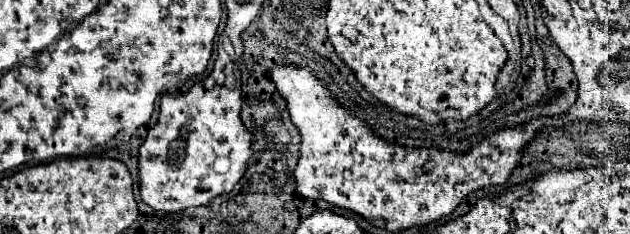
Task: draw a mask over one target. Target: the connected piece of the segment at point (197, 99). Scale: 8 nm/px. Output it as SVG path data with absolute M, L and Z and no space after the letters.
M215 65L213 71L199 83L195 83L185 95L181 95L181 103L177 95L161 97L161 113L155 127L149 129L147 139L139 147L139 183L141 183L141 199L161 211L183 211L187 207L207 205L213 197L221 193L229 193L235 183L245 173L247 159L253 155L251 141L253 135L241 123L241 79L239 73L233 75L235 65Z

